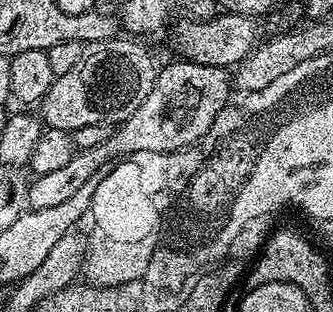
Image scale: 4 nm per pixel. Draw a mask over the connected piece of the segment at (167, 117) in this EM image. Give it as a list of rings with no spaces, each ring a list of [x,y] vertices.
[[[176,61],[158,69],[155,84],[151,84],[151,92],[147,92],[147,100],[143,100],[143,104],[139,104],[139,108],[135,108],[135,112],[131,112],[125,122],[114,128],[111,136],[103,140],[103,144],[95,144],[95,148],[82,146],[74,152],[71,160],[67,160],[67,164],[63,164],[63,168],[36,175],[29,184],[28,205],[35,210],[55,208],[55,204],[63,204],[67,196],[75,196],[75,192],[79,192],[83,184],[93,182],[110,164],[128,158],[131,154],[166,154],[186,150],[187,147],[200,143],[208,135],[211,124],[215,124],[215,116],[219,116],[219,112],[230,105],[231,74],[224,66]]]

